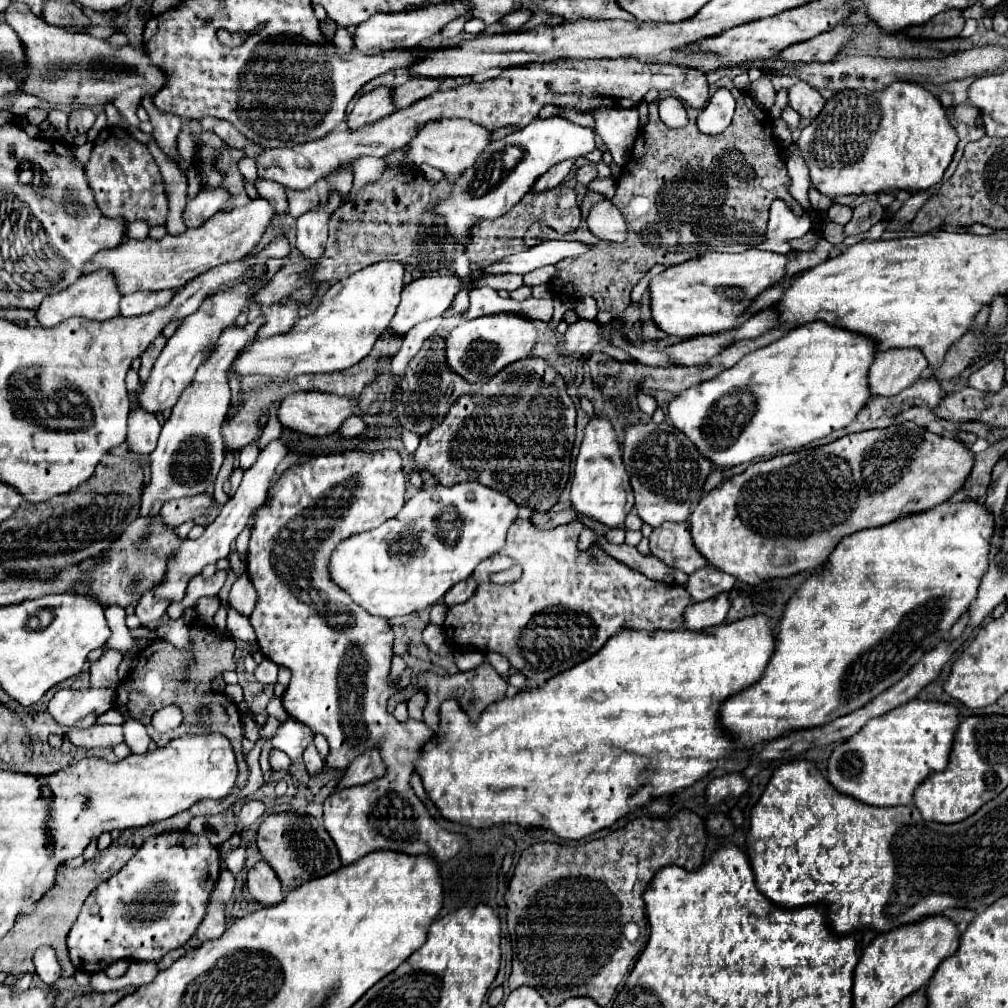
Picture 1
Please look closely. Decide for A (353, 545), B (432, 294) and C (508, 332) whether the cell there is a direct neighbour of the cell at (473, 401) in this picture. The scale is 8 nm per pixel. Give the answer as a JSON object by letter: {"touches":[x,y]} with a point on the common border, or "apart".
{"A":{"touches":[483,485]},"B":"apart","C":{"touches":[504,367]}}

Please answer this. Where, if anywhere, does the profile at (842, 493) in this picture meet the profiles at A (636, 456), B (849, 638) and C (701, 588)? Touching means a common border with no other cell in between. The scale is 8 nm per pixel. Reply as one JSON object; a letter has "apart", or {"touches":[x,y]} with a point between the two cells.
{"A":{"touches":[694,507]},"B":{"touches":[879,526]},"C":{"touches":[724,571]}}

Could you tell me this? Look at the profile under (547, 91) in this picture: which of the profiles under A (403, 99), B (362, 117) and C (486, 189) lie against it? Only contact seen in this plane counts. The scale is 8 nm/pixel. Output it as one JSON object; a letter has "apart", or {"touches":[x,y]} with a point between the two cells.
{"A":{"touches":[418,99]},"B":{"touches":[370,121]},"C":{"touches":[529,122]}}

